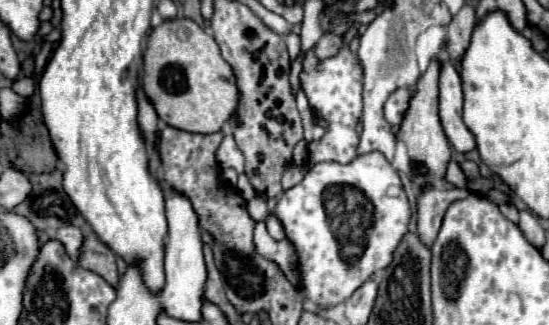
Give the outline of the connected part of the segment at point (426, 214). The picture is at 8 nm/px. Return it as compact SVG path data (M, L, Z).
M427 185L417 193L417 235L419 241L431 249L447 207L457 201L465 199L469 191L465 189L439 189L435 185Z

